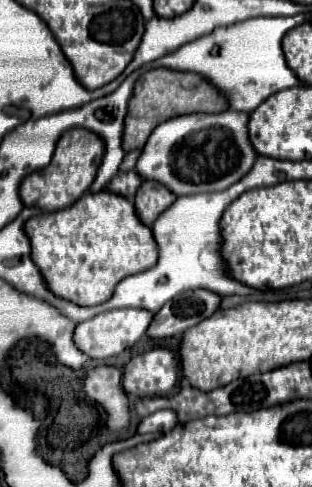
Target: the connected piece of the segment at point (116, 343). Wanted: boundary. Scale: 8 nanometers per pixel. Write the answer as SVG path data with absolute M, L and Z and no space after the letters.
M115 309L115 311L105 311L89 321L83 321L75 327L73 331L73 343L75 347L85 353L91 359L107 359L113 355L119 355L121 351L133 347L147 331L149 323L153 319L153 313L143 311L143 309Z

